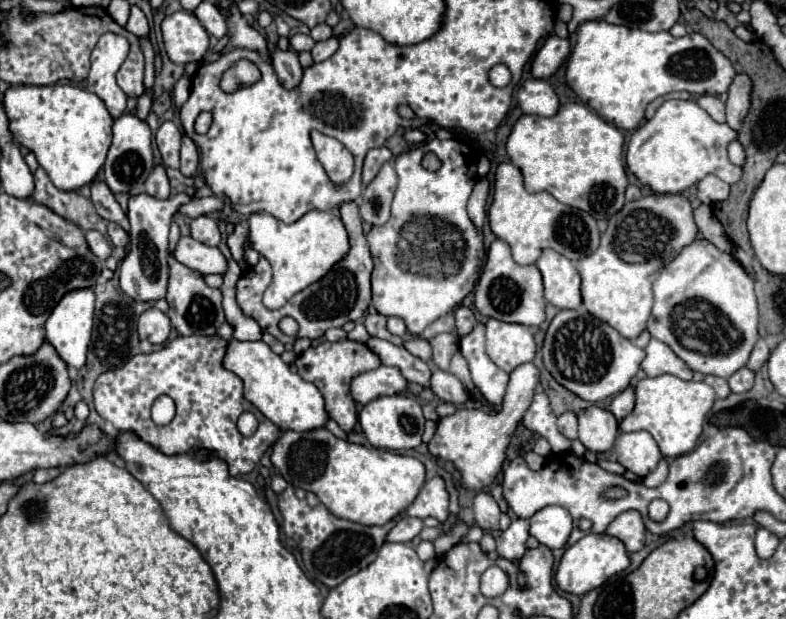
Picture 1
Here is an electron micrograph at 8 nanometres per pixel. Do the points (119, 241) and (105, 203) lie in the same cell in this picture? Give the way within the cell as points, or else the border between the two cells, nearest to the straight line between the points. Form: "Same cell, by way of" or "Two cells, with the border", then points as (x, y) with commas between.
Two cells, with the border (109, 222), (116, 222), (120, 227), (122, 227), (122, 229), (124, 229), (124, 231), (127, 234), (129, 234)

